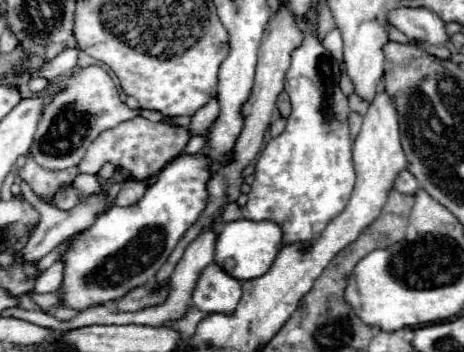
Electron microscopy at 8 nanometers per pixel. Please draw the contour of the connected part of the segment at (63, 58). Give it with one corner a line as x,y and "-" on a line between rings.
67,49
46,63
39,71
34,73
34,76
40,76
47,80
52,80
55,77
64,75
68,71
74,69
78,62
78,49

